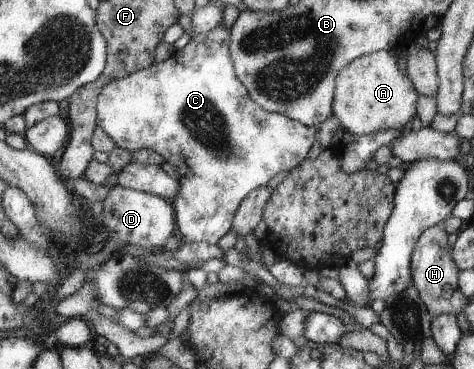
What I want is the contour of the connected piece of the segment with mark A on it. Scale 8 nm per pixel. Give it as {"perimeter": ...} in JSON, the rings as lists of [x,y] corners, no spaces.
{"perimeter":[[[380,50],[361,55],[344,68],[336,81],[333,115],[351,134],[378,134],[383,130],[400,130],[411,124],[418,104],[418,92],[406,70],[398,68],[398,53]]]}

